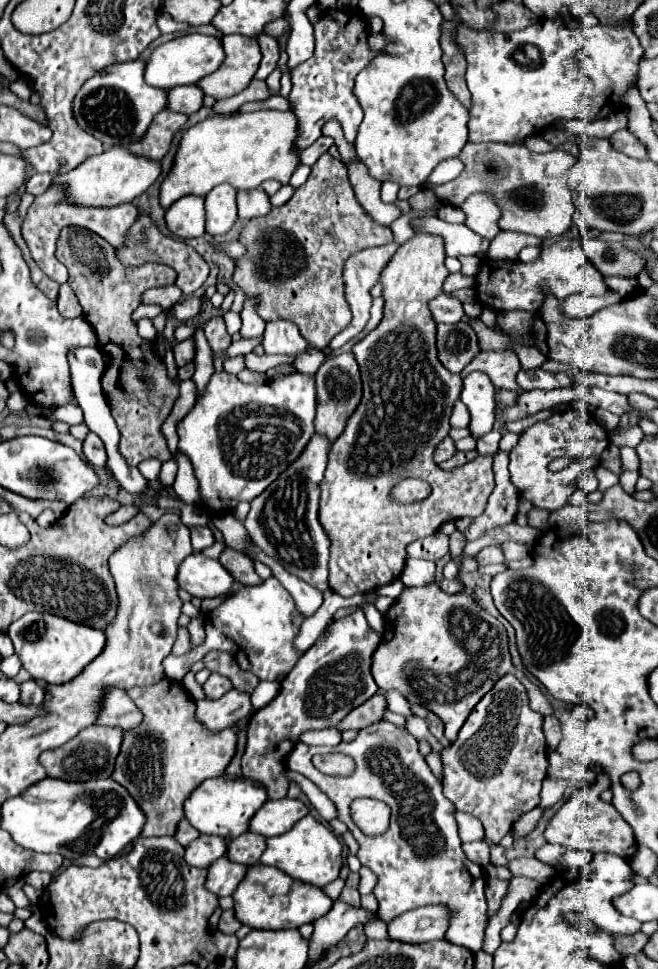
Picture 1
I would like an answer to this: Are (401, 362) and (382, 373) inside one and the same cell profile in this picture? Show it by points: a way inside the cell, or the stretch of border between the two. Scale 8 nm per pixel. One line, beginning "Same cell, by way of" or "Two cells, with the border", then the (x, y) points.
Same cell, by way of (392, 366)

